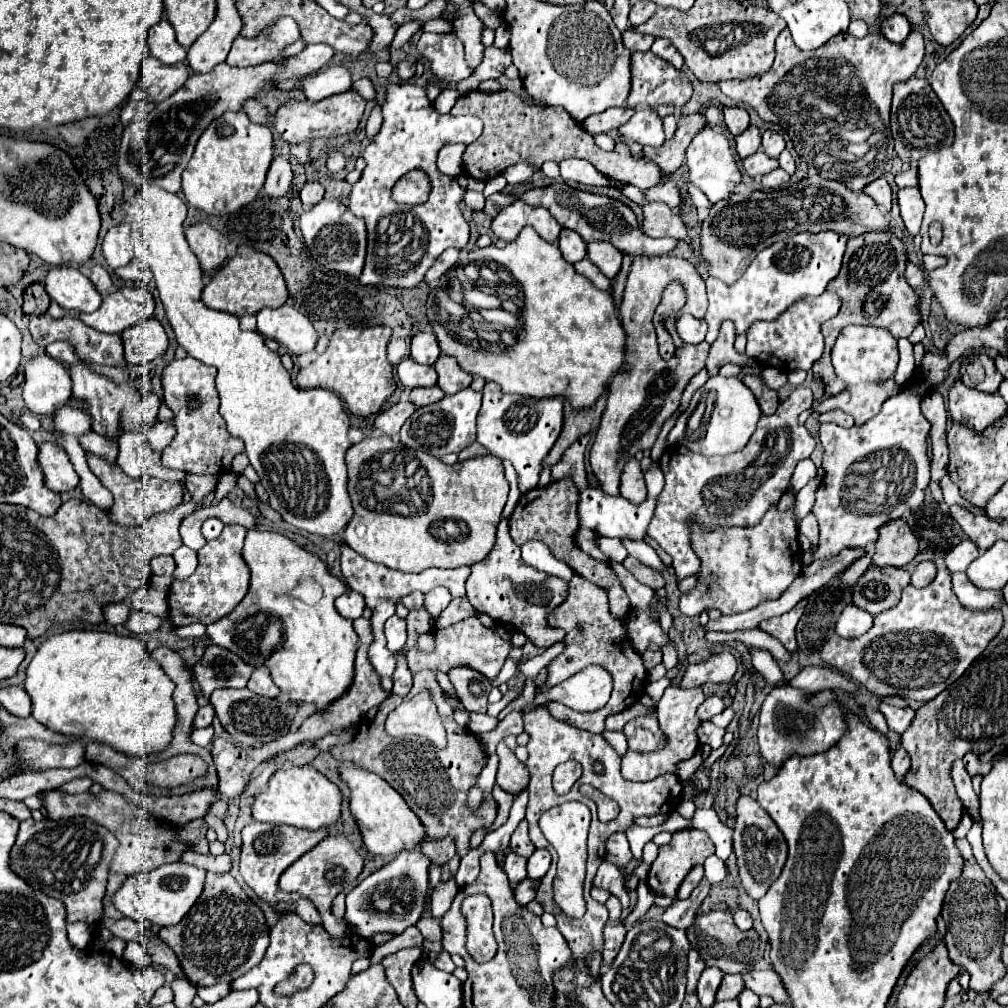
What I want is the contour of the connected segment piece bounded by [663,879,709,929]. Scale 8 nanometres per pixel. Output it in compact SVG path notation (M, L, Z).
M703 879L697 889L689 895L689 899L681 901L681 899L675 899L663 913L663 921L667 925L673 925L677 929L689 929L689 925L693 925L697 913L699 913L699 907L703 905L703 899L707 897L709 893L709 883L707 879Z

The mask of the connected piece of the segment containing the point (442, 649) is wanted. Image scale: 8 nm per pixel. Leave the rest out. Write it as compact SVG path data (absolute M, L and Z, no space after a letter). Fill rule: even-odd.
M469 617L447 629L439 629L435 633L435 651L431 655L423 655L417 649L409 649L407 663L409 663L411 673L417 673L421 669L439 669L439 671L447 673L455 665L467 665L467 667L481 671L485 677L489 677L493 681L499 675L509 651L511 651L509 641L503 641L495 631L483 627L475 617Z

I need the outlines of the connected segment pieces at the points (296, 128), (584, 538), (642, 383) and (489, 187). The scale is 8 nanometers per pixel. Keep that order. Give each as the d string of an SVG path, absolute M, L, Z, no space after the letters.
M345 91L339 95L331 95L323 101L297 101L297 99L289 99L285 101L285 105L281 105L275 113L275 119L265 119L265 107L259 101L247 101L245 109L243 109L249 119L253 123L273 123L273 127L277 129L277 133L291 145L301 145L305 141L311 139L319 139L319 137L343 137L353 133L359 127L359 121L363 117L365 111L365 99L361 95L357 95L355 91Z
M579 529L577 531L577 543L579 543L579 547L585 551L585 553L589 553L593 559L597 559L597 561L607 561L607 557L601 553L601 549L595 545L595 541L593 541L593 531L587 531L587 529Z
M637 257L627 275L623 303L619 307L621 323L627 331L627 369L625 373L615 375L609 385L607 407L603 411L601 425L597 429L597 437L589 453L589 463L599 481L599 489L603 493L609 493L611 497L619 495L621 469L625 469L625 461L629 461L629 457L635 457L639 451L653 447L665 419L677 411L685 385L691 381L693 375L697 375L705 367L707 361L707 341L691 345L681 341L681 337L673 337L675 355L669 361L659 355L653 313L661 301L665 287L673 281L681 281L687 299L701 299L701 307L707 307L705 281L687 259Z
M499 175L493 179L489 179L488 182L486 182L483 194L485 198L489 197L493 193L502 192L502 190L507 185L506 179L503 177L503 175Z

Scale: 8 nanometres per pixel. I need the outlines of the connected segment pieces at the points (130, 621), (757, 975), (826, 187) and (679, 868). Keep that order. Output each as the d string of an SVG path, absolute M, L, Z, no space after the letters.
M131 609L125 627L127 627L131 633L135 633L135 635L143 635L143 633L155 631L165 619L167 619L167 617L155 617L155 615L149 615L149 613Z
M773 969L749 971L743 975L743 979L745 979L745 987L753 989L757 995L769 995L773 997L775 1003L785 1003L785 1005L793 1003L785 985L781 985L781 977L777 977L777 971Z
M799 169L787 185L777 189L757 189L749 195L731 195L725 201L713 203L709 215L701 223L701 257L709 265L707 273L723 283L735 283L753 261L753 257L793 233L835 231L847 237L857 237L869 231L887 233L889 219L873 205L865 193L847 189L841 181L819 177L813 169Z
M683 829L675 831L669 845L659 847L659 855L651 865L647 885L655 895L675 897L685 875L695 867L703 865L705 857L713 855L715 847L705 831Z

